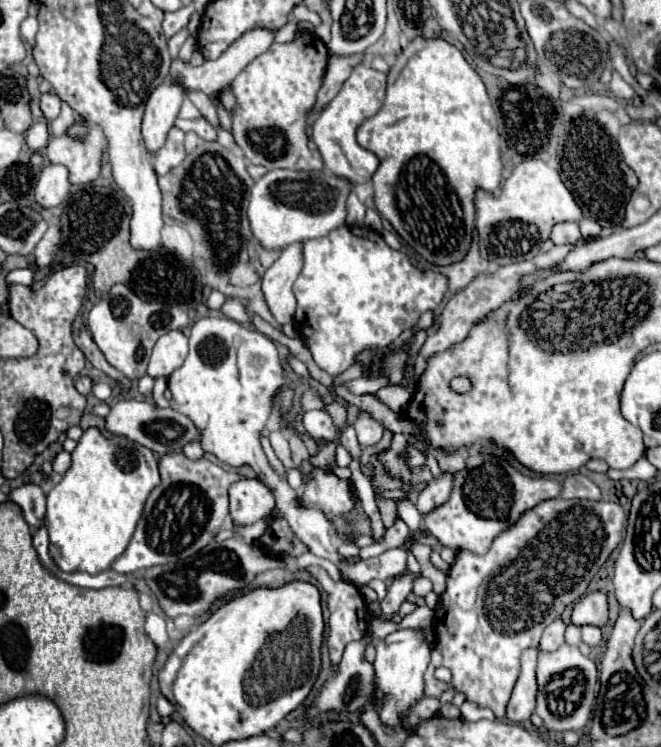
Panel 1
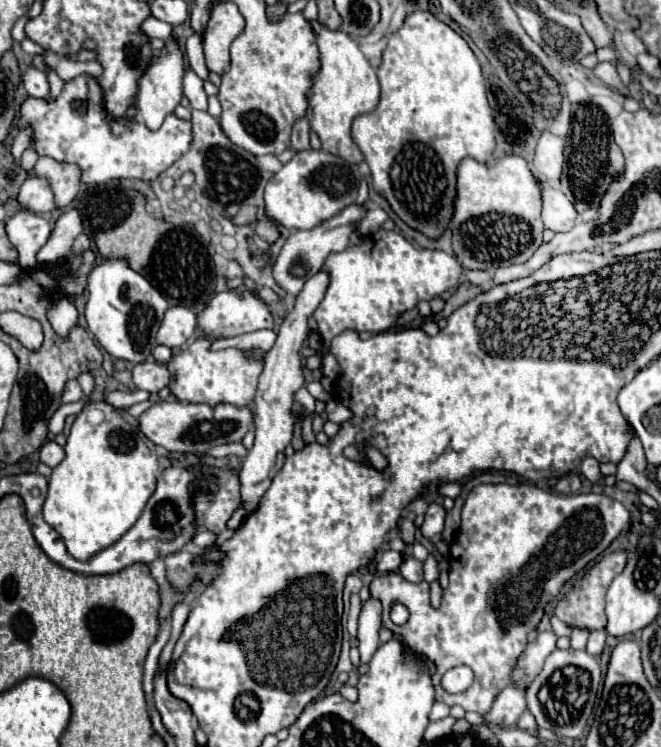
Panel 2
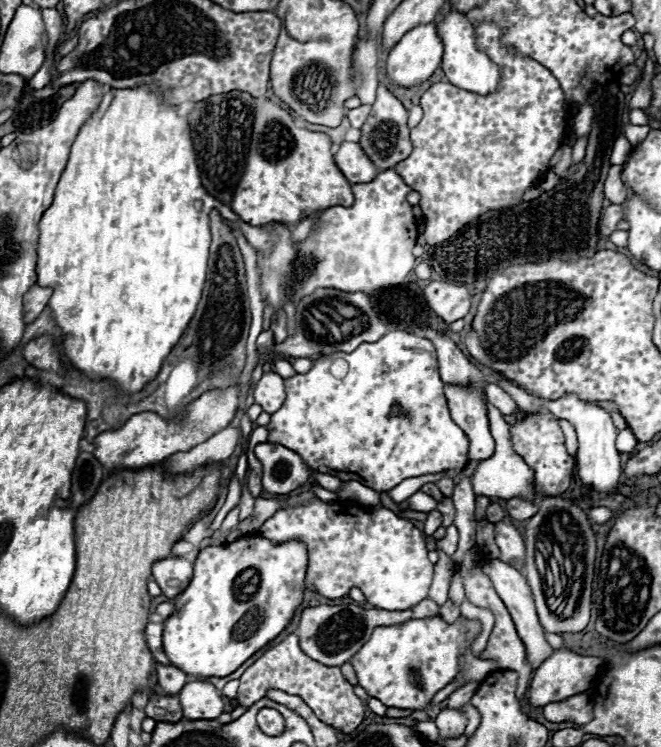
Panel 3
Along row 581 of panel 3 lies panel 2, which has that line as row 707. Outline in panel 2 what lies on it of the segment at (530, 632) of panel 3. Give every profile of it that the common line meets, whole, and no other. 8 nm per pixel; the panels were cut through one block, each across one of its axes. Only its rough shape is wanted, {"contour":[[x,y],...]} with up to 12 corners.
{"contour":[[506,686],[484,720],[516,726],[526,710],[524,692]]}

